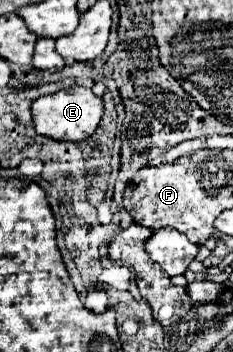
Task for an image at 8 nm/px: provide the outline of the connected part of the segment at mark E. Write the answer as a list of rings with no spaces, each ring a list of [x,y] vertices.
[[[73,85],[53,95],[43,95],[35,99],[31,105],[31,111],[33,111],[35,131],[39,135],[45,135],[57,141],[83,141],[93,135],[93,131],[97,129],[103,117],[103,99],[83,85]]]

